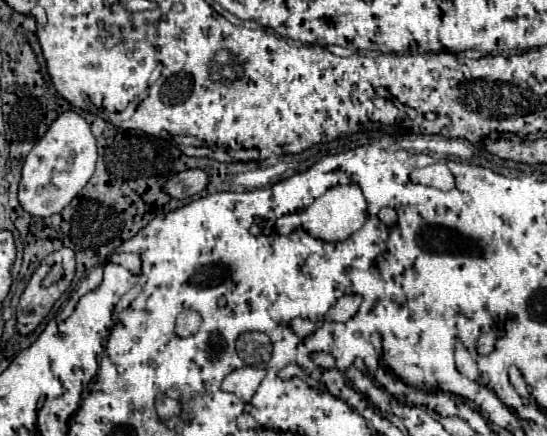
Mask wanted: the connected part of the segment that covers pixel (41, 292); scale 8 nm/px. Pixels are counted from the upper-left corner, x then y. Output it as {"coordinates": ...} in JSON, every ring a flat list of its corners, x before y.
{"coordinates":[[60,248,42,260,42,264,32,274,32,278,26,284,26,290,22,292,20,302,18,302,16,328,20,334,24,334,24,336,32,334,36,330,36,326,46,318,46,314,52,310,54,302,70,288,70,282,74,278,74,268,76,268,76,262,74,262,74,252,70,248]]}

